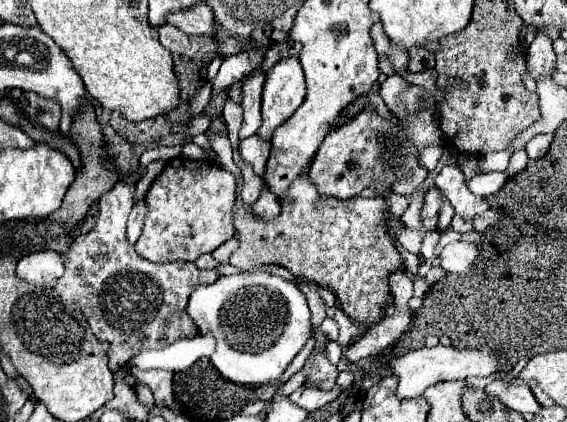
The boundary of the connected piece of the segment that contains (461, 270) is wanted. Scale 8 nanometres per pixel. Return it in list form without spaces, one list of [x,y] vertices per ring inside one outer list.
[[[451,242],[441,250],[441,260],[443,260],[443,270],[453,272],[453,274],[467,274],[473,266],[473,262],[479,256],[479,248],[477,244],[469,244],[469,242]]]

